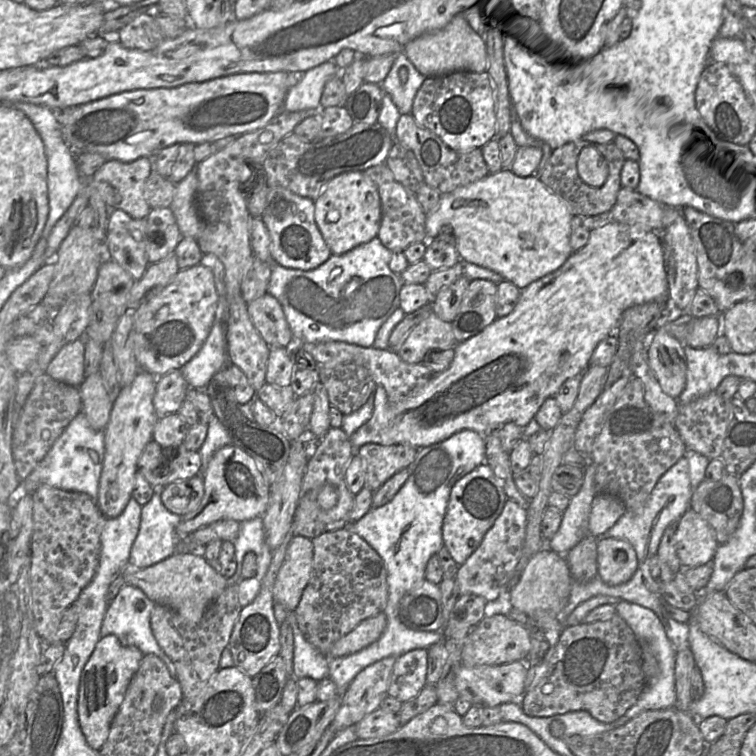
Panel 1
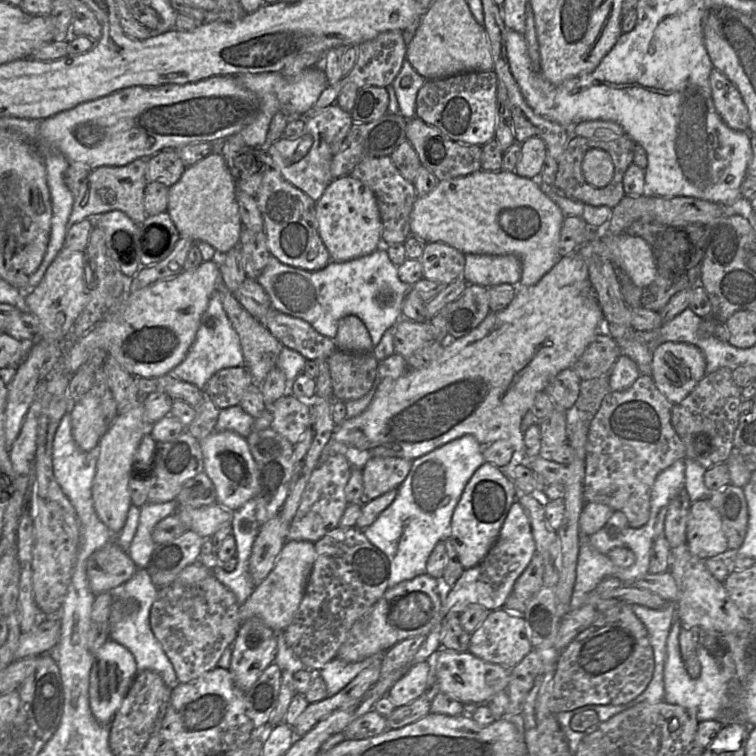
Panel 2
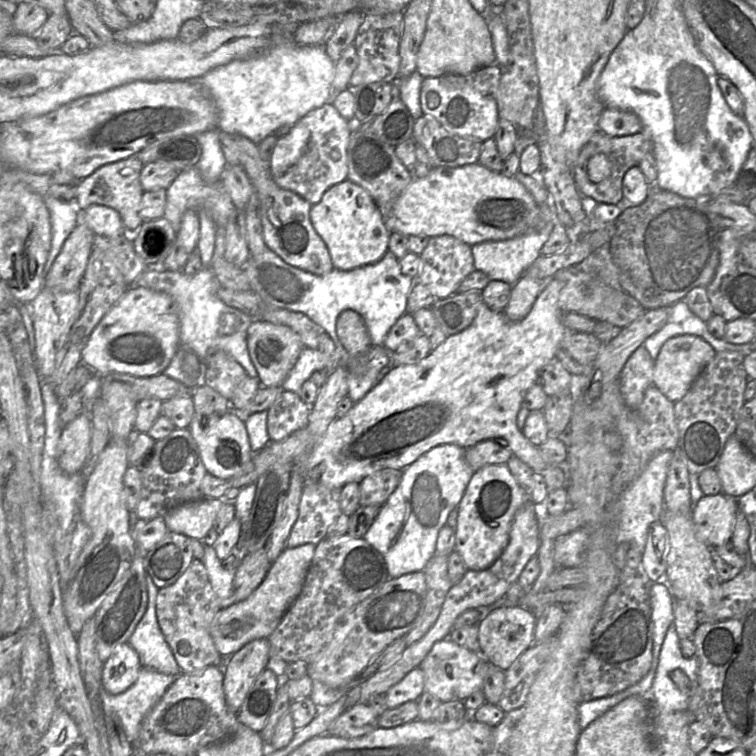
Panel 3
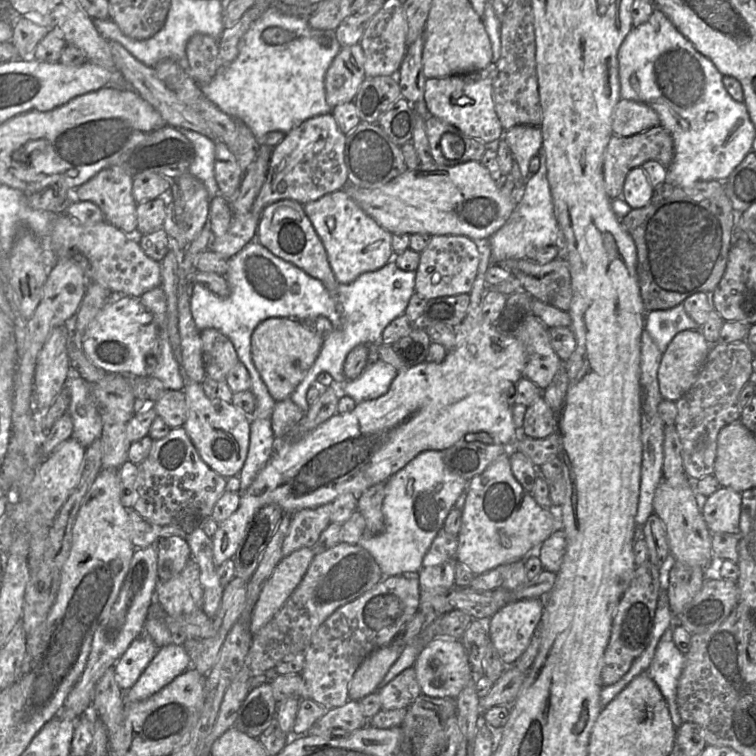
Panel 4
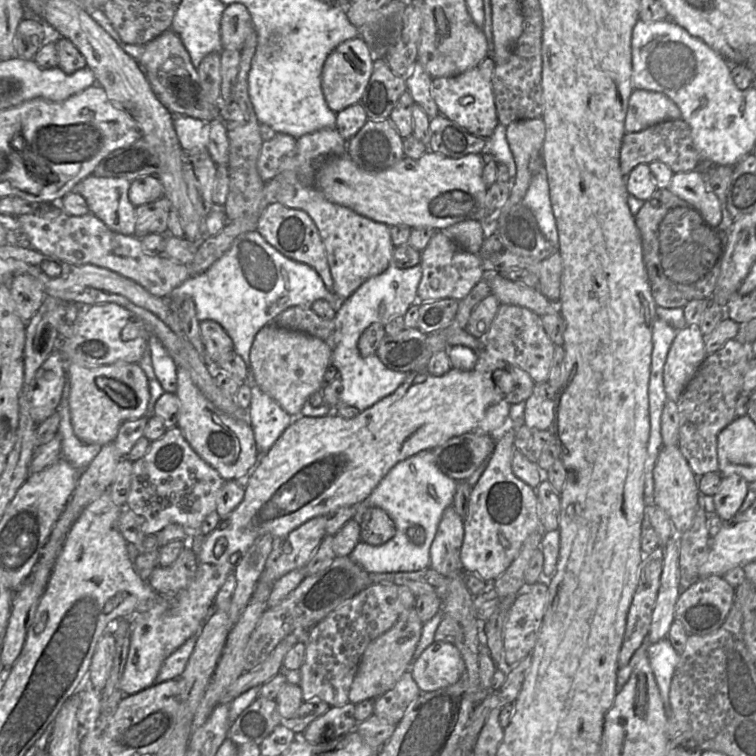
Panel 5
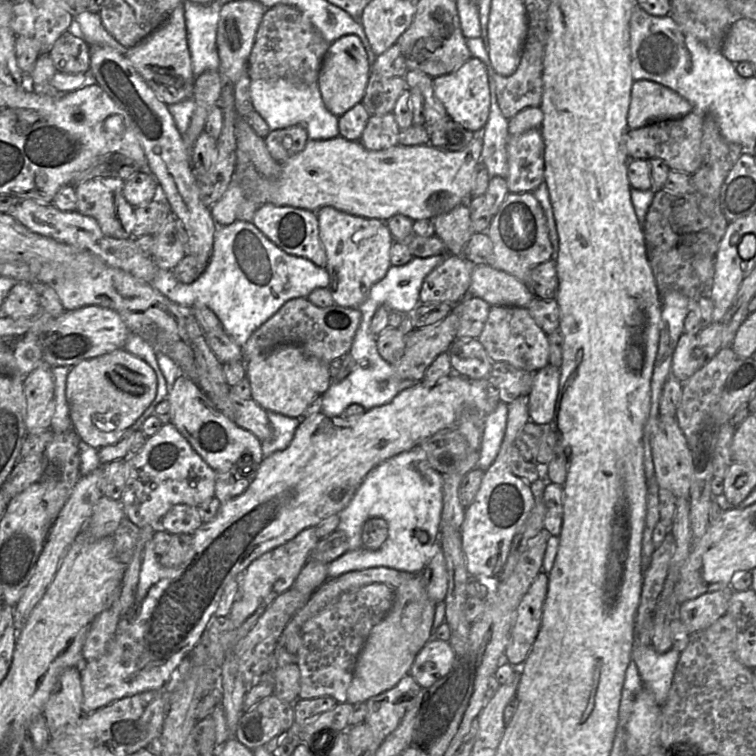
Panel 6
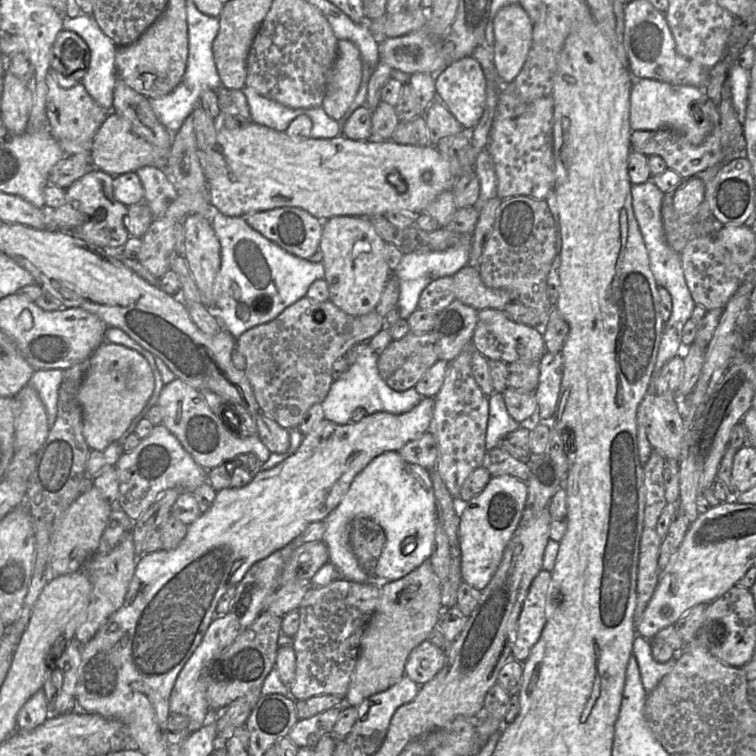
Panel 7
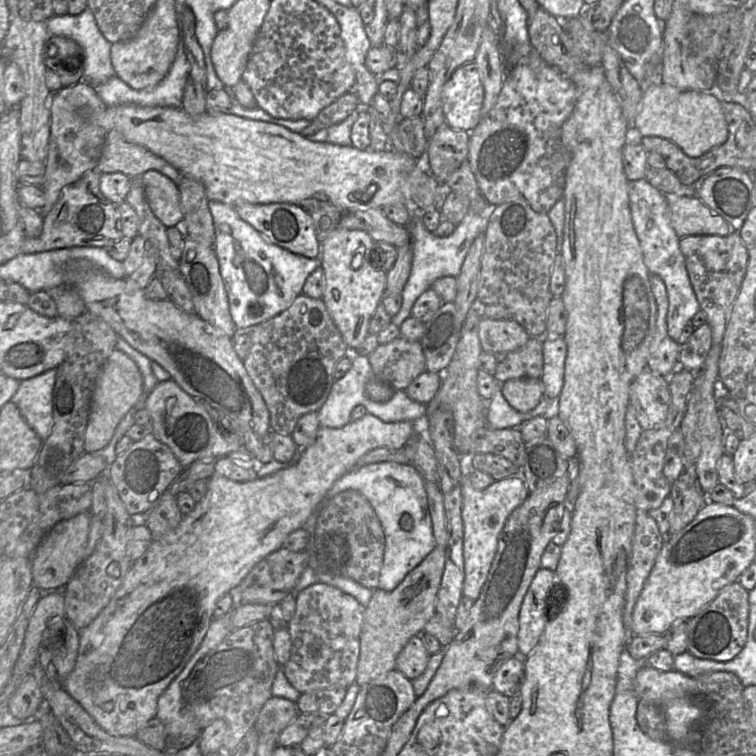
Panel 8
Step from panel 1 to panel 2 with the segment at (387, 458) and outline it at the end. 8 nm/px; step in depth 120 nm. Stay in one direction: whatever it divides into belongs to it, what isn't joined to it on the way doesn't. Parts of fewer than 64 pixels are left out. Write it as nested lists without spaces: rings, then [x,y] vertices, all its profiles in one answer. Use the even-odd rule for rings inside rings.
[[[374,457],[362,468],[363,492],[360,503],[366,504],[373,499],[398,489],[407,477],[411,461],[398,457]]]

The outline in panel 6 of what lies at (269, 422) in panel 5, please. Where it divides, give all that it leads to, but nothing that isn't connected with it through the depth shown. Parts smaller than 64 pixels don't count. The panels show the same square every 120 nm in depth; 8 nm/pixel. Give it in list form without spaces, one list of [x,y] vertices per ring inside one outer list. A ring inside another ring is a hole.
[[[267,411],[267,417],[273,430],[273,436],[271,440],[261,442],[264,458],[276,451],[286,449],[301,421],[301,418],[289,417],[272,411]]]

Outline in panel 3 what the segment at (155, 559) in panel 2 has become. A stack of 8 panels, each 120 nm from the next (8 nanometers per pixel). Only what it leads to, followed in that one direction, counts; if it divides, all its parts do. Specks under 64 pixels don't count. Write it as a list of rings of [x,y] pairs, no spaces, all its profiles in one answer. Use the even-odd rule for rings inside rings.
[[[176,532],[168,533],[145,557],[146,571],[158,589],[172,585],[193,561],[190,538]]]

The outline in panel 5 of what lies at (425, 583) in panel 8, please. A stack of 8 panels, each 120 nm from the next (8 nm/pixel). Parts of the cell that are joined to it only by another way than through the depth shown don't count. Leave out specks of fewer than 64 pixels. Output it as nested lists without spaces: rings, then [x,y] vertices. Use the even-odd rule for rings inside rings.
[[[415,607],[401,614],[397,622],[384,634],[373,640],[365,649],[349,691],[349,702],[358,704],[376,698],[394,687],[404,672],[411,668],[413,654],[419,642],[423,622]]]

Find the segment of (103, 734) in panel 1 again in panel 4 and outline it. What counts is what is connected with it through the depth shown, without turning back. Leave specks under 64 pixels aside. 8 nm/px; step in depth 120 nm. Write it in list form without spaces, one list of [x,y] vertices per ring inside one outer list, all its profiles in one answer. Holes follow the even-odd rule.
[[[145,633],[137,637],[114,664],[115,680],[122,691],[130,689],[160,648]]]

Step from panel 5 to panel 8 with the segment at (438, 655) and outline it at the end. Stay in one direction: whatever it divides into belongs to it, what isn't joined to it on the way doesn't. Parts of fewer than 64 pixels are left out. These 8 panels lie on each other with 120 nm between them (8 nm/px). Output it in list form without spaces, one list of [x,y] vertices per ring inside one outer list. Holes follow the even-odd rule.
[[[415,635],[398,654],[395,669],[412,680],[423,673],[429,658],[430,655],[424,646],[422,635]]]

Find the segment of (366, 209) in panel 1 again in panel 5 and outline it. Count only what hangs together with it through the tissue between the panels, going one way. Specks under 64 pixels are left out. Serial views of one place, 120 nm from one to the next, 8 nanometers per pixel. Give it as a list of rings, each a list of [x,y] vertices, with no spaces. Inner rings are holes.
[[[315,186],[285,187],[276,201],[305,211],[315,223],[325,247],[333,279],[333,293],[340,301],[349,298],[367,279],[383,273],[393,262],[394,246],[390,227],[329,201]]]

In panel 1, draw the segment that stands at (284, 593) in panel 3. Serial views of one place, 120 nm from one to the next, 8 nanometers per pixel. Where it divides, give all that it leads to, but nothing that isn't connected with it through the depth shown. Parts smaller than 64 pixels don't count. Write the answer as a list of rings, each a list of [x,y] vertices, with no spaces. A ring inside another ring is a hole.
[[[293,535],[273,588],[273,599],[287,611],[295,611],[307,586],[313,565],[311,539]]]

